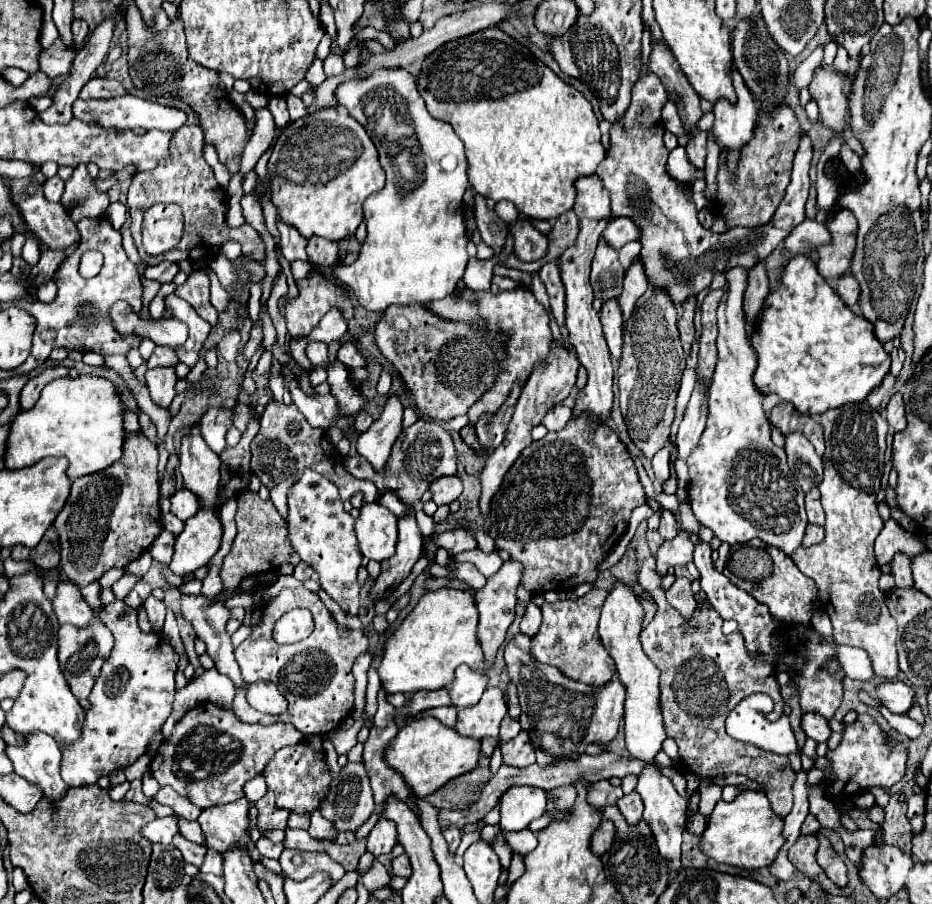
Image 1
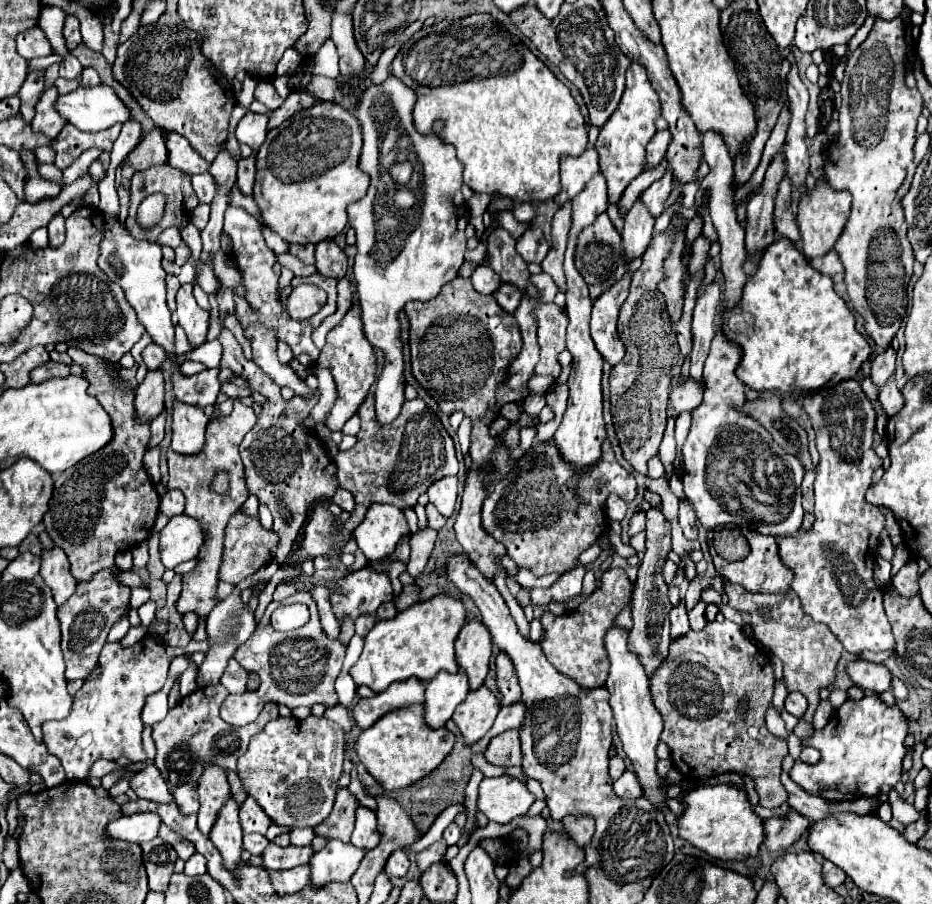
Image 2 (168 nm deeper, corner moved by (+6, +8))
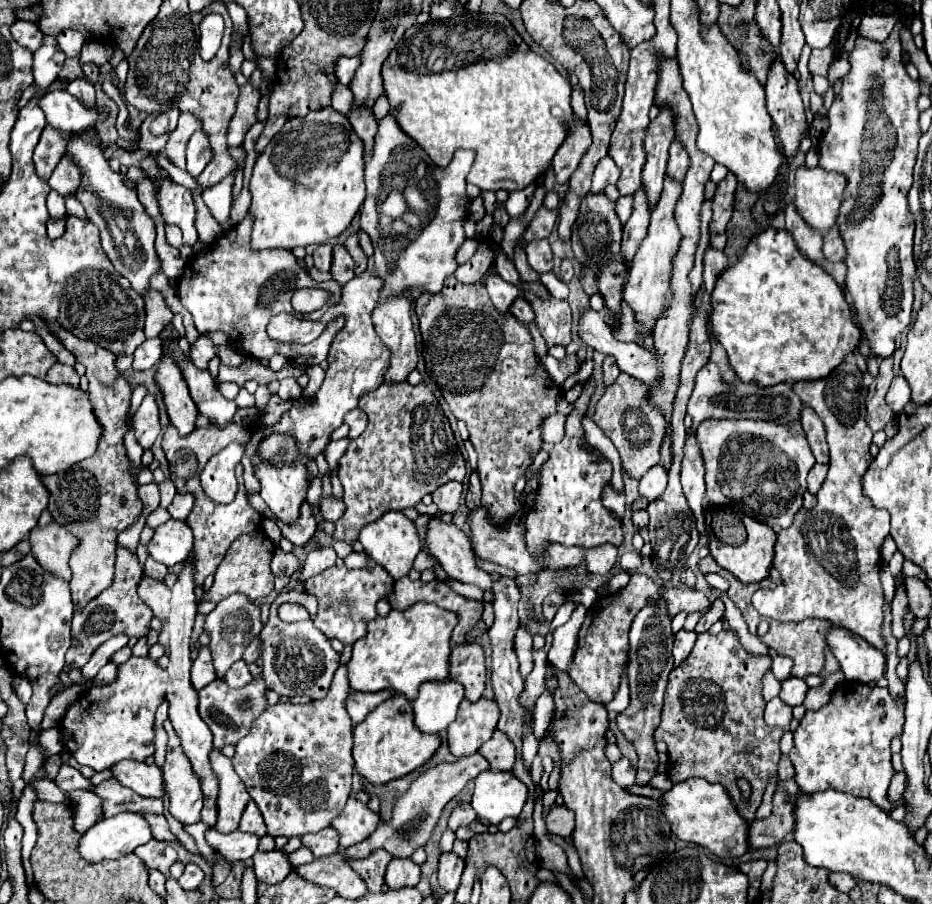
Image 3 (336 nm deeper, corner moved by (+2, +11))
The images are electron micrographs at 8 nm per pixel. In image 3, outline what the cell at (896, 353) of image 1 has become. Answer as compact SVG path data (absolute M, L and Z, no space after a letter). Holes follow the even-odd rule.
M884 359L880 365L880 373L878 377L872 381L872 385L868 387L868 397L866 397L866 411L868 411L868 425L874 431L884 429L884 425L892 419L892 409L888 409L884 395L890 387L892 381L892 359Z

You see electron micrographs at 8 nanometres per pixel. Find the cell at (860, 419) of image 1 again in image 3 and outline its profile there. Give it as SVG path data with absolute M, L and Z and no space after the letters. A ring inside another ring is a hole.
M846 355L828 377L798 381L792 387L802 403L812 407L826 427L830 471L816 493L816 507L802 507L796 513L794 523L778 533L774 565L782 575L782 585L776 589L756 591L752 603L760 615L776 621L820 617L830 623L844 625L876 649L884 649L884 639L880 635L884 603L880 583L880 547L890 533L890 517L862 495L860 481L872 463L872 455L868 451L872 429L868 427L864 413L866 387L854 361L854 355Z

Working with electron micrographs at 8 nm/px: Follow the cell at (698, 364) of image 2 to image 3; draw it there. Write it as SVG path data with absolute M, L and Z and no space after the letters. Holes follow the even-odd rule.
M708 247L704 255L704 285L706 285L706 295L712 293L712 285L716 283L716 277L728 267L726 255L714 247Z

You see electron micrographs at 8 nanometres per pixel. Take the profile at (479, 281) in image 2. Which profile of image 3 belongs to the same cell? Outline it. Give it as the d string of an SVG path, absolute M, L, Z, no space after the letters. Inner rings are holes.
M490 275L486 281L486 289L488 289L488 295L490 295L496 311L500 311L500 313L508 313L512 303L520 297L518 287L506 283L500 275Z

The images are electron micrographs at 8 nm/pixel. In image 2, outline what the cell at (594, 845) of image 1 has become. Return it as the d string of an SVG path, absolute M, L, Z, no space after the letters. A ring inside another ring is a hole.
M564 816L562 822L564 822L566 832L572 836L572 840L580 848L584 848L592 840L594 830L596 830L592 816Z

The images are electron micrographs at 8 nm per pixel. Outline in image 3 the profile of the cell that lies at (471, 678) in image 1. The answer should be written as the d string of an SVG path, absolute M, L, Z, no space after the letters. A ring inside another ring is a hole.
M432 681L418 689L418 697L412 703L414 725L422 733L440 733L454 719L460 701L464 699L464 689L454 685L454 681Z

